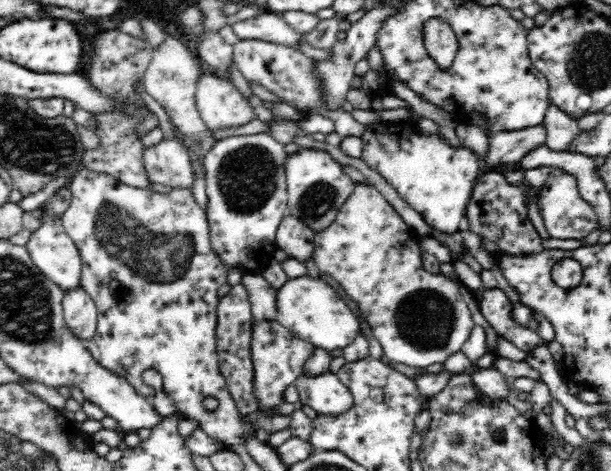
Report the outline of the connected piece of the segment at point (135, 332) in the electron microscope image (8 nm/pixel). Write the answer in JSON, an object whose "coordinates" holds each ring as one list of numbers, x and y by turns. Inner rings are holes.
{"coordinates":[[81,167,75,172,75,176,67,187,71,194,71,202,62,213,62,225,78,248,82,260,80,284,94,300,98,312,96,333,92,336,92,339,87,340,87,347,92,358,106,371,124,378,137,393,146,396,148,399,154,397,156,391,150,385,144,383,142,375,149,369,155,369,162,376,164,392,176,402,178,414,182,418,200,422,200,430,226,447,240,444,243,437,254,435,255,430,250,425,248,417,241,417,237,405,229,393,226,379,220,372,216,343,217,311,218,303,220,303,221,299,220,295,218,295,218,289,227,282,226,273,228,273,228,267,224,264,224,260,220,258,220,254,212,248,212,242,210,242,212,238,210,238,210,228,206,212,194,202,191,189,173,189,170,194,162,194,150,189,138,189,120,182,116,176,112,176,110,173,86,167],[209,398,216,400,216,409,214,411,209,411,204,405,204,401]]}

